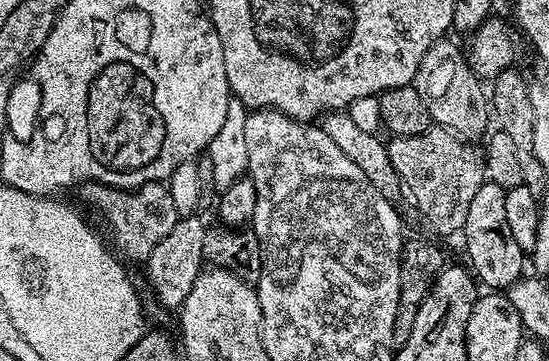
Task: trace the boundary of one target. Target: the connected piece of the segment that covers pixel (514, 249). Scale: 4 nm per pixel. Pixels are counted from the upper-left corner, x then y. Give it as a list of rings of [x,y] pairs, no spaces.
[[[485,180],[468,206],[468,219],[464,226],[466,233],[466,253],[470,256],[469,268],[479,282],[482,281],[494,291],[505,290],[513,281],[523,274],[522,260],[524,254],[508,227],[508,218],[504,212],[504,195],[506,190],[496,183]]]

